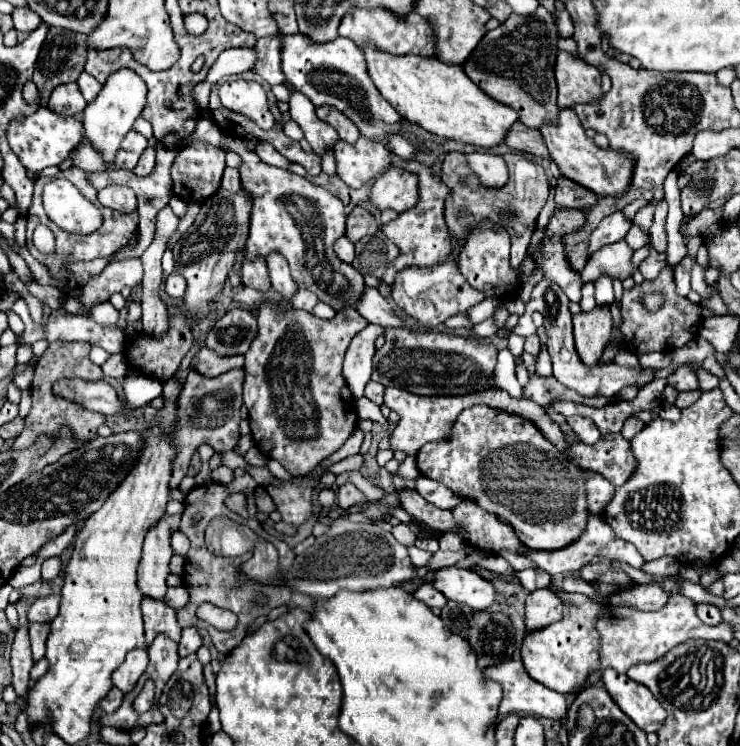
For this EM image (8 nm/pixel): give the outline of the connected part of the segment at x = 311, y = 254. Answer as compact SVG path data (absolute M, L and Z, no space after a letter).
M229 141L225 151L233 151L241 157L241 185L245 197L251 199L245 255L267 257L271 251L277 251L289 261L291 277L297 287L309 289L337 313L355 307L365 289L363 275L353 265L339 261L333 253L333 243L337 237L345 235L347 215L343 203L327 189L317 187L295 173L263 163L243 141Z

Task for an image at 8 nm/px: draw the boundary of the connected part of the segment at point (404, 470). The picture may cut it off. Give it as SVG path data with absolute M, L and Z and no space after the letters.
M407 455L407 459L399 465L399 469L397 469L395 475L401 477L401 479L417 479L417 477L421 477L421 471L417 469L415 457L413 455Z

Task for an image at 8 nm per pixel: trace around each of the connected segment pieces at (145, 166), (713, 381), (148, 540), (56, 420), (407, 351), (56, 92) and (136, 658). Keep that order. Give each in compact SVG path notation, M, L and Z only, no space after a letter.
M147 147L147 151L141 155L137 167L133 169L133 173L139 175L139 177L145 177L145 175L149 175L153 171L153 167L155 167L155 149Z
M697 369L697 377L699 377L699 385L701 385L701 391L711 391L719 385L719 379L711 373L707 373L705 369Z
M179 515L165 517L149 529L143 545L143 559L139 565L139 589L143 597L163 599L167 591L167 575L169 575L169 561L173 557L173 549L169 543L169 533L173 527L179 525Z
M49 343L47 351L43 357L37 361L35 367L35 377L31 383L31 395L33 395L33 405L31 413L25 419L25 429L23 433L15 439L13 447L23 449L29 447L37 435L47 433L47 435L57 435L61 427L69 427L77 439L93 439L97 437L97 427L105 423L105 417L101 413L87 413L87 409L81 409L81 405L73 405L71 401L61 401L61 397L53 397L53 383L59 381L61 377L81 377L87 381L99 381L103 377L103 371L99 365L89 361L89 343Z
M387 329L385 345L373 357L373 381L399 387L415 395L469 395L497 389L497 347L489 341L437 331Z
M73 83L73 85L57 85L57 89L53 89L51 93L47 107L61 115L77 115L87 107L87 103L79 91L79 85Z
M133 649L127 653L127 659L119 665L119 669L113 673L113 685L121 689L123 693L129 693L135 689L139 677L145 673L149 663L149 655L145 649Z

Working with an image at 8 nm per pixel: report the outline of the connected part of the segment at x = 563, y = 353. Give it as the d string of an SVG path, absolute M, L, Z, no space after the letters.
M543 279L541 283L535 285L531 299L527 303L527 311L539 311L545 319L545 329L547 331L547 349L551 357L553 366L553 376L565 387L591 397L591 395L605 395L605 397L613 397L619 393L619 389L627 387L627 385L635 385L635 387L643 387L647 383L651 383L655 379L655 369L633 369L633 367L621 367L617 363L611 365L601 365L601 367L587 367L579 361L575 345L573 345L573 329L571 329L571 313L567 309L569 299L565 297L565 293L561 291L561 287L549 279Z

